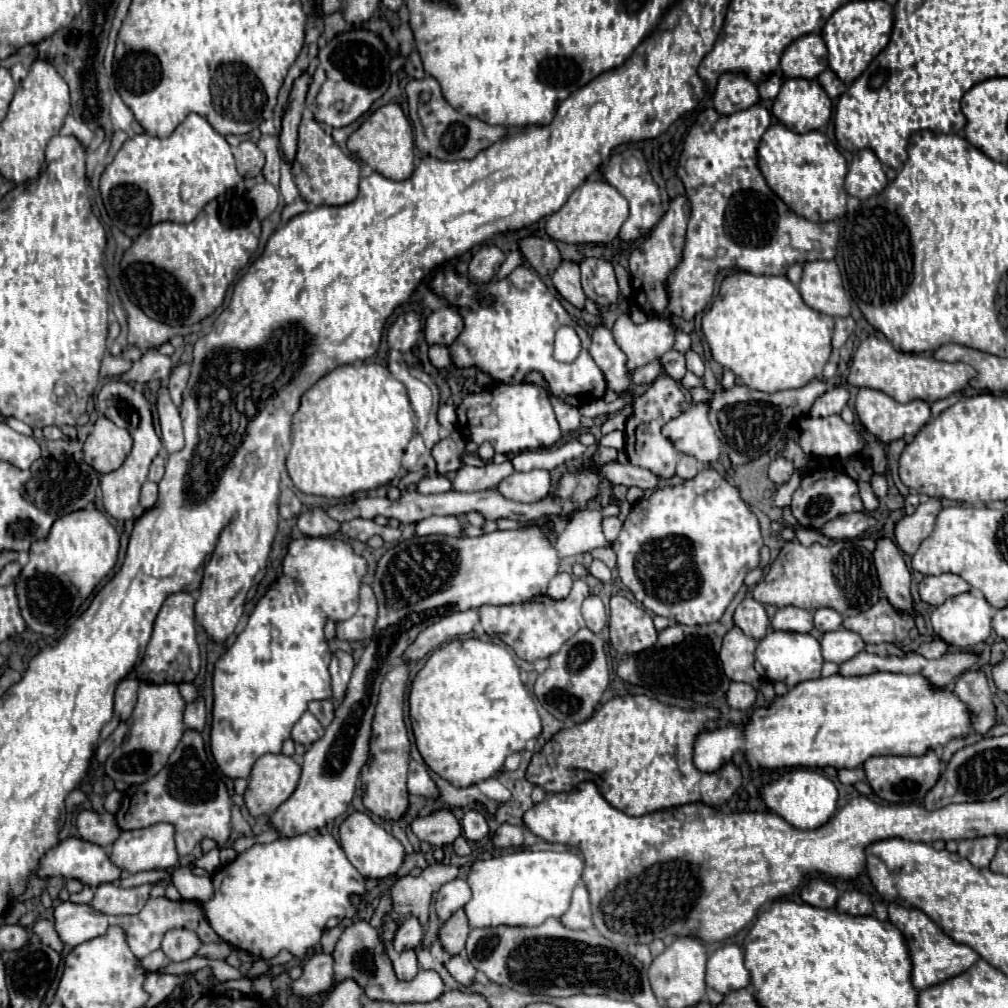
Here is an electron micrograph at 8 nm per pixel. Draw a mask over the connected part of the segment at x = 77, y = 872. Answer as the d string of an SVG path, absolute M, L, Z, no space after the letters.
M69 837L65 841L61 841L57 847L53 847L41 861L39 865L39 875L41 877L51 877L51 875L63 875L65 879L79 879L81 883L87 883L89 887L99 887L101 883L111 883L121 879L123 869L117 867L109 853L103 851L103 847L99 847L97 843L89 843L81 837Z

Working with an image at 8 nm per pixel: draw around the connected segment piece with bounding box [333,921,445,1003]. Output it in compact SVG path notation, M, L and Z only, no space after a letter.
M355 921L353 925L345 927L345 931L341 933L335 945L333 959L335 959L335 979L337 981L347 977L355 979L365 989L365 995L371 999L391 1001L391 1003L411 1003L411 1001L433 1001L445 993L445 983L437 971L421 969L413 977L413 981L399 981L393 973L393 967L377 935L377 929L373 929L367 921Z

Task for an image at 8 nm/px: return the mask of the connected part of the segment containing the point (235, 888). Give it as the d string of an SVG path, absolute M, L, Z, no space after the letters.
M297 835L281 837L273 843L255 843L247 851L239 853L235 861L217 869L211 881L215 885L215 897L205 903L211 927L223 941L257 959L273 959L281 949L291 951L295 957L305 957L307 951L319 943L329 917L341 919L355 915L349 893L367 893L363 875L349 863L345 851L331 835Z

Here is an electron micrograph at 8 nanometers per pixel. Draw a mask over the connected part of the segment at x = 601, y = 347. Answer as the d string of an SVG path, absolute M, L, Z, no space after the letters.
M599 325L593 329L591 335L591 357L595 359L595 363L599 365L599 369L605 375L607 387L615 393L623 393L629 389L631 383L631 375L625 367L625 353L617 347L611 329Z

